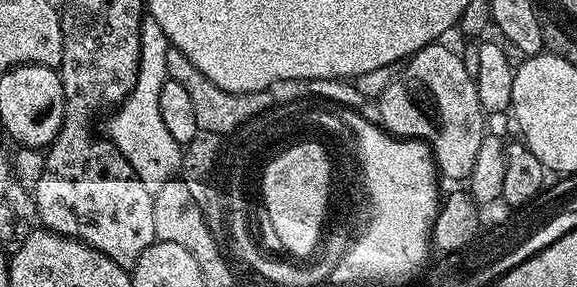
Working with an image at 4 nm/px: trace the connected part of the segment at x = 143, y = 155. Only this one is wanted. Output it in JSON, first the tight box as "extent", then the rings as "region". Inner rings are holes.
{"extent":[107,18,182,186],"region":[[[152,18],[142,19],[141,61],[137,81],[131,94],[116,109],[117,116],[110,118],[107,132],[108,139],[129,159],[137,177],[150,186],[160,186],[165,181],[174,179],[182,167],[182,145],[171,138],[171,133],[159,114],[159,90],[163,90],[169,75],[167,50],[170,47],[167,34],[163,34],[163,26],[159,26],[159,22]]]}

